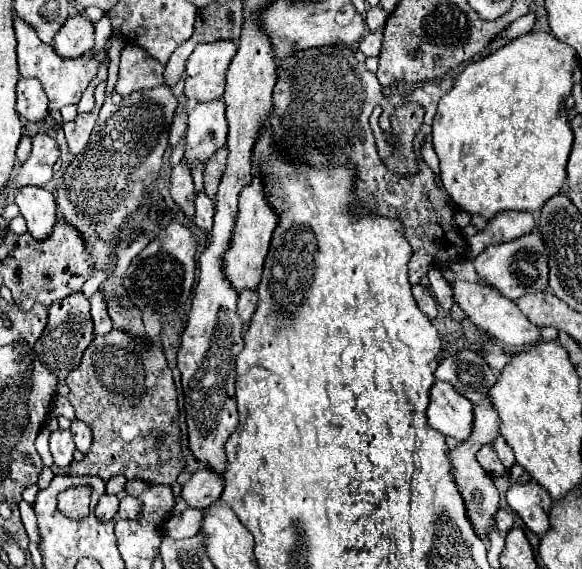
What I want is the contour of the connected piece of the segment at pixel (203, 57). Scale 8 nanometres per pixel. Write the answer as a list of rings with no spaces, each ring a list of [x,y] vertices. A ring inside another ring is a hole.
[[[218,40],[212,44],[198,44],[186,64],[184,94],[200,102],[220,98],[224,94],[224,76],[230,60],[234,58],[236,44]]]

